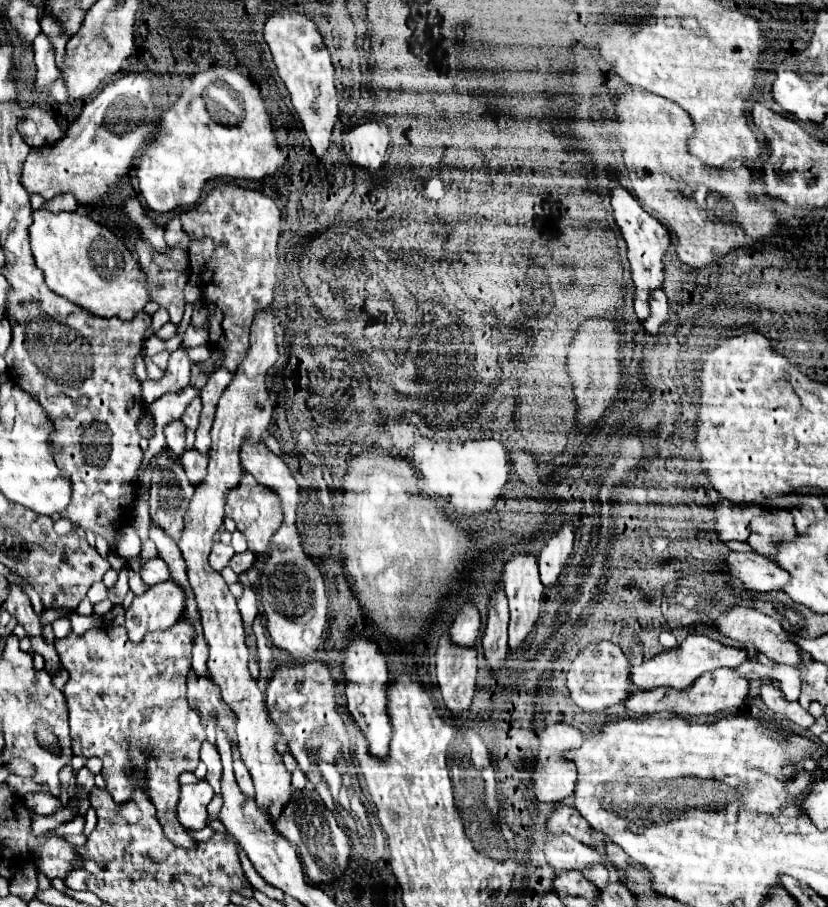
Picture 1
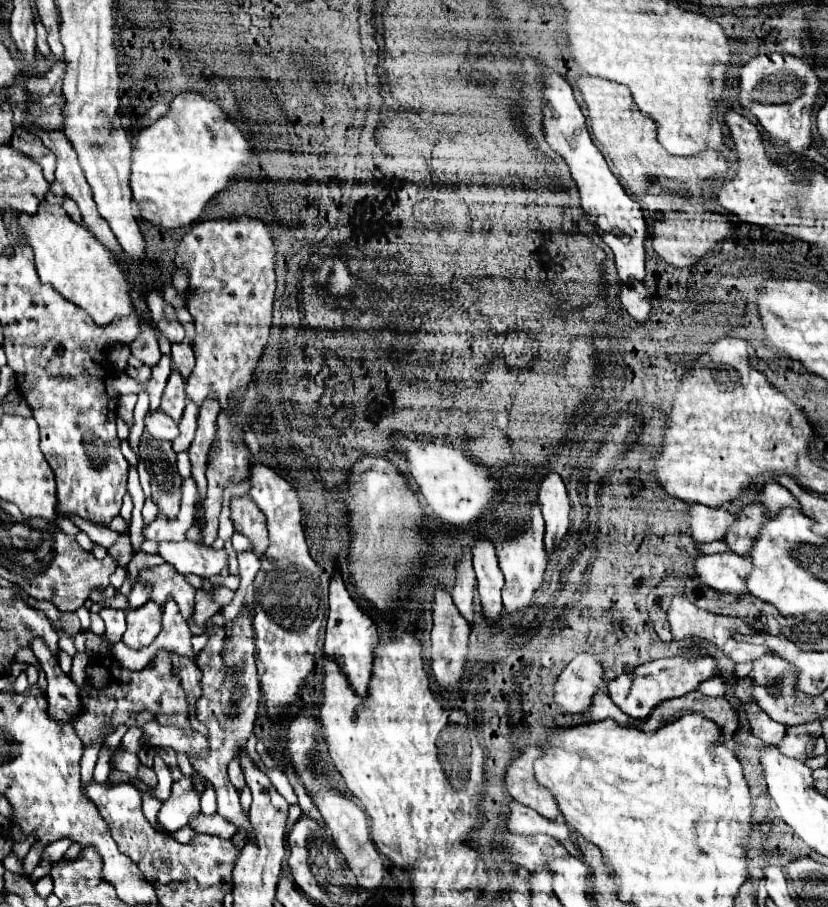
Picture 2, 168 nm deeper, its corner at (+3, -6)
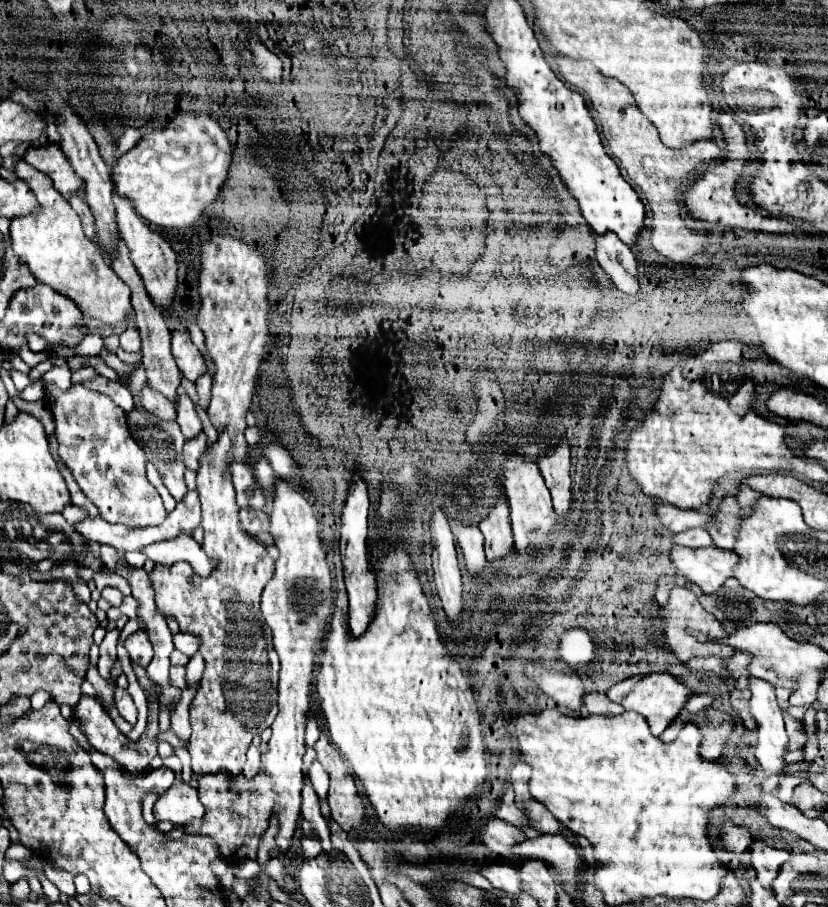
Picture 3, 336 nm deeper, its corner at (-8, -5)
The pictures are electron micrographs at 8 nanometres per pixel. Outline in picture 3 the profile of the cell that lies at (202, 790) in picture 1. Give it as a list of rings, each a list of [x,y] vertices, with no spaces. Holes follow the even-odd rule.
[[[175,781],[167,793],[163,793],[153,809],[159,821],[171,821],[173,825],[185,825],[195,817],[203,817],[203,805],[197,799],[197,789],[185,781]]]

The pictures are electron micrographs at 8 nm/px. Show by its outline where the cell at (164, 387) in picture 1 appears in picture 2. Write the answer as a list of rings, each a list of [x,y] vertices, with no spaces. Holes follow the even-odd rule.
[[[174,370],[172,376],[168,378],[168,384],[166,384],[166,390],[162,396],[162,406],[160,406],[170,418],[174,418],[174,422],[180,422],[184,406],[186,406],[186,392],[184,390],[186,390],[186,382]]]

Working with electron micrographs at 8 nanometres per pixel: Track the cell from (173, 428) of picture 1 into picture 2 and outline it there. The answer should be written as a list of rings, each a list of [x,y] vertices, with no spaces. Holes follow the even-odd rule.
[[[158,408],[158,410],[148,410],[148,414],[146,414],[146,418],[144,418],[144,424],[146,424],[148,432],[150,432],[154,438],[174,440],[174,438],[180,434],[176,422],[172,422],[172,418],[168,418],[160,408]]]

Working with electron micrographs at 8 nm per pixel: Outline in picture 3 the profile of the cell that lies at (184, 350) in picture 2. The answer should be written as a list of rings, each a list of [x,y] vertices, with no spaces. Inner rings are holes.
[[[205,371],[203,377],[199,377],[199,381],[197,381],[199,405],[201,405],[203,409],[207,409],[207,403],[209,403],[209,397],[211,397],[211,383],[213,383],[213,379],[211,379],[211,373],[209,373],[209,371]]]

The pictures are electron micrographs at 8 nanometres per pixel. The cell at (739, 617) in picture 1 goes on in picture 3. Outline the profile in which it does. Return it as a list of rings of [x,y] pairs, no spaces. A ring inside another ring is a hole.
[[[677,587],[677,589],[671,591],[669,605],[659,611],[659,629],[663,629],[669,647],[673,649],[673,653],[675,653],[675,655],[679,657],[679,661],[683,661],[683,663],[689,661],[689,659],[700,657],[728,659],[739,652],[733,647],[717,642],[719,641],[719,637],[727,637],[727,631],[725,631],[723,623],[717,621],[713,615],[705,613],[705,609],[703,609],[703,607],[699,605],[699,601],[697,601],[697,595],[695,595],[693,591],[689,591],[689,589],[685,589],[685,587]],[[689,629],[703,633],[709,641],[699,642],[696,637],[689,633]]]

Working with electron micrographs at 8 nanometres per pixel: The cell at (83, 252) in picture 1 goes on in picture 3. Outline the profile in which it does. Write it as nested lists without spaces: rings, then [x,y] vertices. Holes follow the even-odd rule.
[[[19,161],[15,173],[19,179],[29,183],[41,205],[41,211],[35,215],[31,213],[11,219],[11,241],[19,259],[29,265],[29,271],[37,281],[71,297],[87,317],[101,319],[109,325],[125,319],[131,311],[131,291],[123,285],[123,279],[111,269],[111,265],[99,257],[97,243],[83,233],[79,215],[71,209],[67,199],[55,191],[53,181],[47,175],[39,173],[29,163]]]

